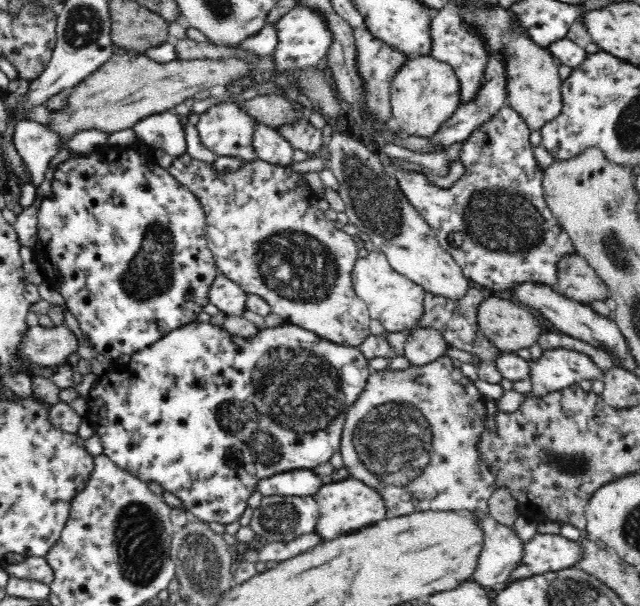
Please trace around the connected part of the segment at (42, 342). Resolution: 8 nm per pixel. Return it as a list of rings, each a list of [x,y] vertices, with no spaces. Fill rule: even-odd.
[[[66,323],[53,327],[38,324],[27,330],[22,344],[18,347],[18,356],[39,366],[58,366],[66,362],[70,353],[82,347],[80,343]]]

